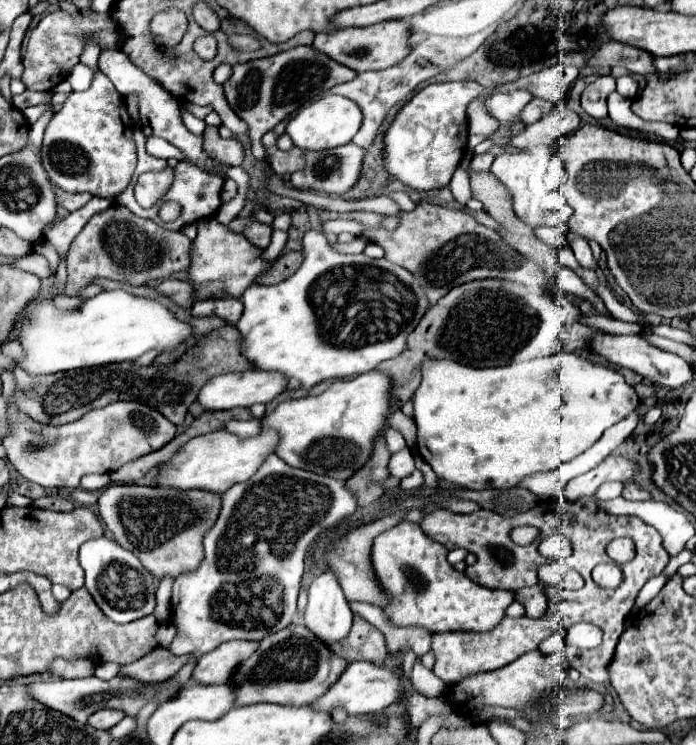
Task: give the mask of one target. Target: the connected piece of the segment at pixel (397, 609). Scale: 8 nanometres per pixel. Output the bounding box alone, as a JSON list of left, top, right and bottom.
[372,521,514,633]

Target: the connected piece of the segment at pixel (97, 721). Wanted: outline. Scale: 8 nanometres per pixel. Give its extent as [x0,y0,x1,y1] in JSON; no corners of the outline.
[88,709,124,729]

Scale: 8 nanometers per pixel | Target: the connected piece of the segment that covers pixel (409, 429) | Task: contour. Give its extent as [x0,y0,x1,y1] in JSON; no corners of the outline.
[390,409,416,447]

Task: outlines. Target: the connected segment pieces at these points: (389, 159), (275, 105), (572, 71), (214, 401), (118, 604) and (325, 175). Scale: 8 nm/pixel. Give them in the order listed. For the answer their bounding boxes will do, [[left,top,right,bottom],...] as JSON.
[[384,81,484,191],[224,47,356,161],[496,63,580,103],[198,369,286,411],[80,537,154,623],[292,143,366,195]]

